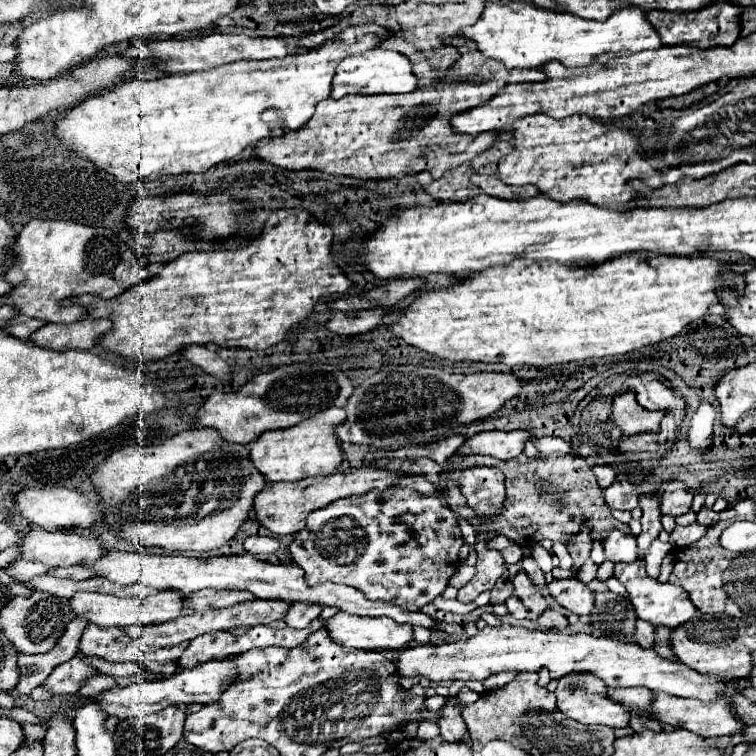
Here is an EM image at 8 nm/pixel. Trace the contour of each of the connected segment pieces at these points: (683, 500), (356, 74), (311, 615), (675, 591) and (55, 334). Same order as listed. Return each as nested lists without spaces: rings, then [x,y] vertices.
[[[669,481],[661,487],[659,493],[659,503],[661,503],[661,513],[663,515],[683,515],[689,511],[693,501],[693,493],[683,487],[681,481]]]
[[[375,47],[361,55],[345,57],[335,71],[331,97],[341,99],[349,93],[359,95],[379,95],[379,93],[393,93],[393,91],[415,91],[417,89],[417,77],[411,73],[411,63],[405,55],[395,51],[385,51],[381,47]]]
[[[295,603],[289,613],[285,615],[285,623],[293,629],[303,629],[307,627],[313,619],[317,619],[321,615],[323,607],[317,603]]]
[[[635,561],[635,563],[617,563],[615,565],[615,577],[627,587],[629,595],[631,595],[631,603],[637,611],[639,619],[645,619],[653,625],[663,625],[663,627],[679,627],[681,623],[689,621],[695,615],[695,607],[689,601],[689,595],[671,583],[659,583],[657,579],[651,579],[645,571],[645,563],[643,561]]]
[[[81,319],[67,325],[53,325],[37,329],[29,341],[37,343],[37,347],[49,347],[55,351],[67,349],[93,349],[97,339],[107,333],[111,327],[109,319]]]

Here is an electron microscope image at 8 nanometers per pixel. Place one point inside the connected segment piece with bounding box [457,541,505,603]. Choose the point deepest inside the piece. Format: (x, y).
(490, 566)

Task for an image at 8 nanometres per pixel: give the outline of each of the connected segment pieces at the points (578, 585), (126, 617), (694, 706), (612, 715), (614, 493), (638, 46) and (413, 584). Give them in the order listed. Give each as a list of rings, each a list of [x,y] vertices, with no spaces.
[[[563,579],[549,583],[551,597],[575,615],[595,613],[595,593],[579,579]]]
[[[163,591],[145,599],[119,599],[115,595],[103,595],[103,593],[77,593],[73,599],[69,599],[69,607],[73,607],[75,615],[85,617],[89,623],[101,625],[101,627],[127,627],[137,623],[161,623],[169,621],[181,613],[189,613],[183,609],[183,597],[179,591]]]
[[[655,693],[653,699],[651,699],[651,705],[649,705],[647,713],[649,713],[651,719],[657,719],[659,723],[681,727],[681,729],[687,729],[687,731],[693,731],[693,733],[705,735],[705,737],[731,735],[731,733],[735,733],[735,731],[739,731],[739,729],[745,727],[729,711],[729,701],[727,699],[717,699],[717,701],[705,703],[705,701],[699,701],[699,699],[683,699],[683,697]]]
[[[575,673],[575,675],[565,675],[559,679],[559,685],[555,689],[557,695],[557,709],[567,715],[569,719],[575,719],[579,723],[599,723],[599,725],[609,725],[609,727],[627,727],[629,723],[629,713],[621,703],[613,703],[611,699],[605,697],[607,685],[589,675],[589,673]]]
[[[615,481],[611,487],[605,489],[605,503],[611,509],[621,509],[621,511],[631,511],[639,503],[639,491],[633,483],[629,481]]]
[[[487,1],[479,21],[471,27],[463,27],[459,35],[471,39],[485,57],[503,63],[507,69],[535,69],[547,61],[559,61],[565,67],[581,67],[605,61],[607,57],[661,47],[657,31],[639,7],[619,9],[607,21],[587,21],[571,13],[555,13],[535,7],[529,1],[515,1],[507,5]]]
[[[389,487],[389,491],[373,489],[361,497],[339,499],[321,511],[313,511],[307,517],[305,529],[295,533],[289,547],[293,561],[305,571],[309,585],[325,581],[341,583],[363,591],[371,601],[387,601],[407,611],[421,611],[449,585],[447,581],[459,565],[463,535],[459,515],[451,511],[441,497],[427,497],[409,487]]]

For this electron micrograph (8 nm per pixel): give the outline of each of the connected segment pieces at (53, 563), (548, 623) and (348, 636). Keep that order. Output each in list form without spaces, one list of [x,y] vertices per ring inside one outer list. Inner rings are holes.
[[[25,531],[19,541],[21,559],[37,561],[49,567],[71,567],[81,561],[99,559],[105,549],[95,541],[95,537],[81,537],[75,533],[61,531]]]
[[[545,611],[541,617],[539,617],[539,627],[543,629],[543,631],[559,631],[559,629],[565,629],[567,625],[569,625],[569,621],[567,621],[567,617],[565,615],[561,615],[559,611]]]
[[[343,611],[325,619],[325,629],[335,643],[351,647],[351,649],[365,649],[365,651],[401,649],[401,647],[409,645],[413,639],[411,625],[401,625],[401,623],[395,623],[393,619],[385,619],[385,617],[357,617],[357,615],[349,615]]]

